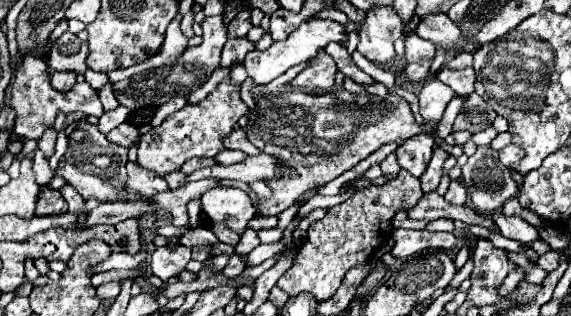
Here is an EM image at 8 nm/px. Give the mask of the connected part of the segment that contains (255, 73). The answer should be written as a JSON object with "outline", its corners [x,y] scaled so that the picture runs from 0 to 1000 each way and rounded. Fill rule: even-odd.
{"outline":[[[546,57],[539,70],[529,70],[501,127],[494,133],[476,133],[476,146],[462,165],[434,165],[427,209],[434,222],[434,241],[445,253],[445,266],[469,266],[476,259],[483,241],[497,234],[504,215],[539,196],[546,184],[553,184],[557,158],[564,158],[571,139],[578,133],[606,133],[609,127],[609,101],[599,76],[585,70],[585,63],[560,63],[560,57]]]}

